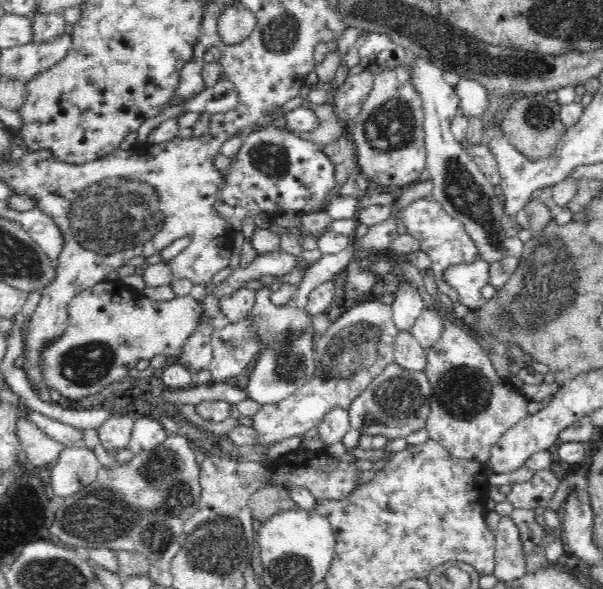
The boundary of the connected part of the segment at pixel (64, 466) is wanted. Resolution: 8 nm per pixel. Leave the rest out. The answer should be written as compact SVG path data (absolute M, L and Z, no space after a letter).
M84 444L66 446L61 450L57 465L51 471L53 495L68 498L99 479L101 466L93 450Z

